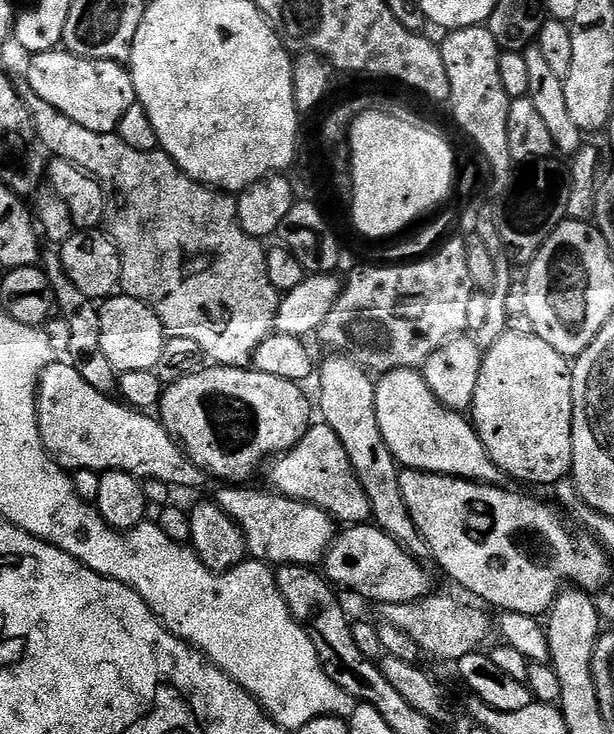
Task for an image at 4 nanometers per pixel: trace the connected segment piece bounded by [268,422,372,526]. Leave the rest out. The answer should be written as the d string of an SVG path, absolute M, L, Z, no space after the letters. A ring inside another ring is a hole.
M313 423L289 452L275 457L271 464L268 476L272 479L271 487L279 495L316 506L344 526L366 524L372 520L370 502L354 474L354 466L350 466L350 458L346 458L346 446L338 442L338 434L334 434L328 424Z

